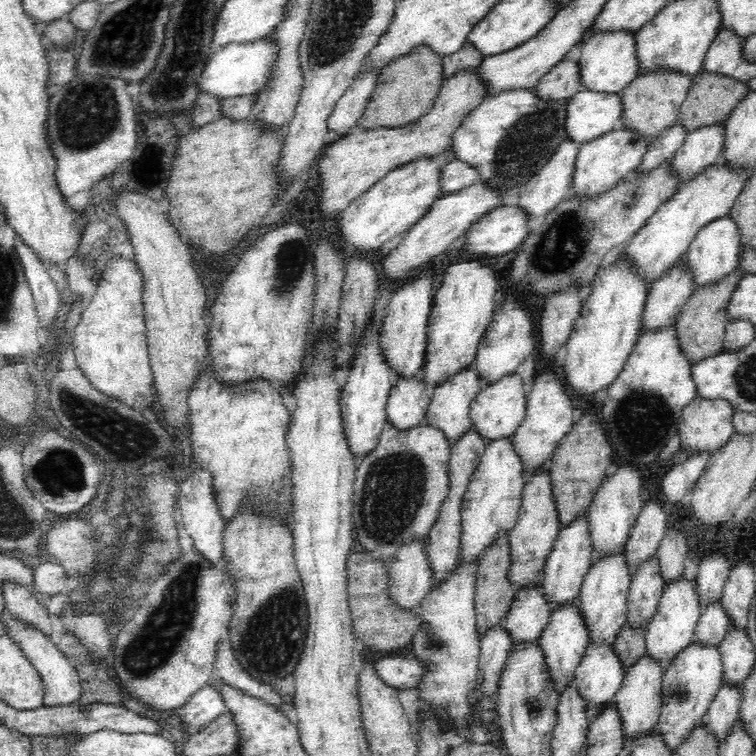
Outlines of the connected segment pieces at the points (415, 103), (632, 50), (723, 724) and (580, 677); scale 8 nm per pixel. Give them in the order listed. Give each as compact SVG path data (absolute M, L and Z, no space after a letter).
M426 43L414 45L381 68L374 87L357 122L356 129L375 126L398 126L410 122L431 109L444 82L443 56Z
M602 29L592 31L578 45L576 60L584 89L622 93L623 88L640 72L637 31L628 29Z
M722 682L710 702L707 712L707 724L720 742L739 718L743 686L738 682Z
M589 642L575 670L575 680L589 703L590 719L593 713L614 701L624 674L625 665L614 651L614 643Z

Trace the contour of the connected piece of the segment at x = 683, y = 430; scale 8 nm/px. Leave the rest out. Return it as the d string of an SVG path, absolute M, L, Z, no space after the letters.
M696 395L686 403L682 409L680 418L676 422L674 431L678 432L681 445L690 448L691 454L698 451L714 452L718 447L726 443L730 436L734 434L732 403L726 398L718 397L717 399L709 399Z

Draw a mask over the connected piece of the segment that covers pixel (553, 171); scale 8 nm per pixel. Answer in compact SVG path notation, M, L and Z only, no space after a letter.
M566 136L558 144L553 156L550 156L548 162L540 168L540 172L528 178L526 184L518 187L518 205L522 205L531 214L532 220L546 214L556 204L562 202L563 199L570 198L572 195L574 170L576 169L576 160L581 145L576 139Z

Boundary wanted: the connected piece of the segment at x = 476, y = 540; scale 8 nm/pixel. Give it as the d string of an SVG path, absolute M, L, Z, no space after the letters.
M506 435L504 438L486 441L485 449L470 479L466 494L464 494L464 500L462 500L462 536L460 538L458 558L478 558L479 560L498 531L508 529L509 532L518 518L518 509L521 505L527 479L524 461L522 461L517 447L514 446L513 436Z

